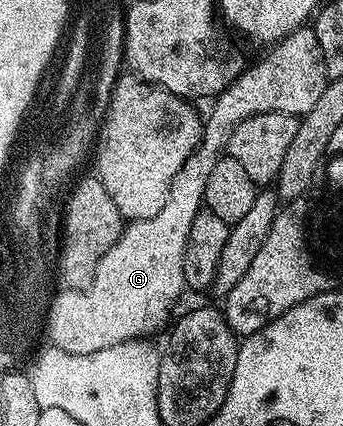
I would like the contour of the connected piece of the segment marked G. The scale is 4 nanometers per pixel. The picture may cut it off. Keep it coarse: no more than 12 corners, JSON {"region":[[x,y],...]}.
{"region":[[312,26],[212,100],[201,143],[92,285],[47,309],[85,354],[149,335],[185,289],[207,177],[244,119],[308,113],[327,82]]}

